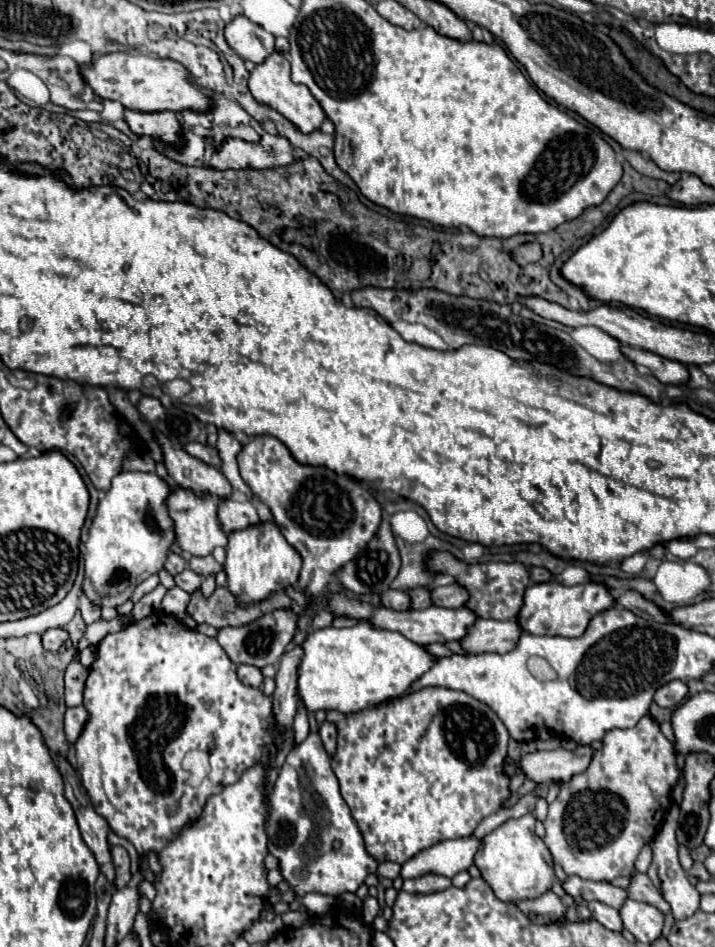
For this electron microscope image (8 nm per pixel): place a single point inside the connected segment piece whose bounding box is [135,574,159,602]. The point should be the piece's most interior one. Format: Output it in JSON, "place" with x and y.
{"place":[147,585]}

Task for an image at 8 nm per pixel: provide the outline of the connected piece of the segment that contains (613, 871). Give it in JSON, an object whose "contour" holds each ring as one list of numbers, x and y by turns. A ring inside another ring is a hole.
{"contour":[[651,716,641,718,635,728,607,732,603,748,595,752,589,768,569,782,563,782,557,800,549,804,549,814,543,824,549,836,547,848,553,852,555,862,561,864,565,874,585,880,615,880,631,874,639,850,653,840,657,828,665,820,671,806,671,792,677,786,679,776,681,772,677,768,673,744,661,734,659,724]]}

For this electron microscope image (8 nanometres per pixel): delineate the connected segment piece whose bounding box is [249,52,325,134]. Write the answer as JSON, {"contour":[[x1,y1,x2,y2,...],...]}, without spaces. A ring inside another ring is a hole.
{"contour":[[273,52,263,64,257,64,255,66,255,70,251,72,251,78,249,78,249,90,251,90,253,98,259,104,269,106,269,108,277,110,279,114,283,114,303,134,311,134,311,132,319,130,321,124,323,124,323,120,325,120,323,108,313,98,313,94,309,92,309,88,305,84,295,84,291,80,289,60,283,54,279,54,279,52]]}

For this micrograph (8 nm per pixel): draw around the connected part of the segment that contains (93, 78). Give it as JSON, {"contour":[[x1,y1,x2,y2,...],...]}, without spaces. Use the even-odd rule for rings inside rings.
{"contour":[[125,52,95,56,87,66,81,66,81,76,93,88,95,96,103,100,117,100,125,108,137,112,159,112,159,110,207,110,211,98,201,94,187,70,173,60,155,60,153,56,127,56]]}

